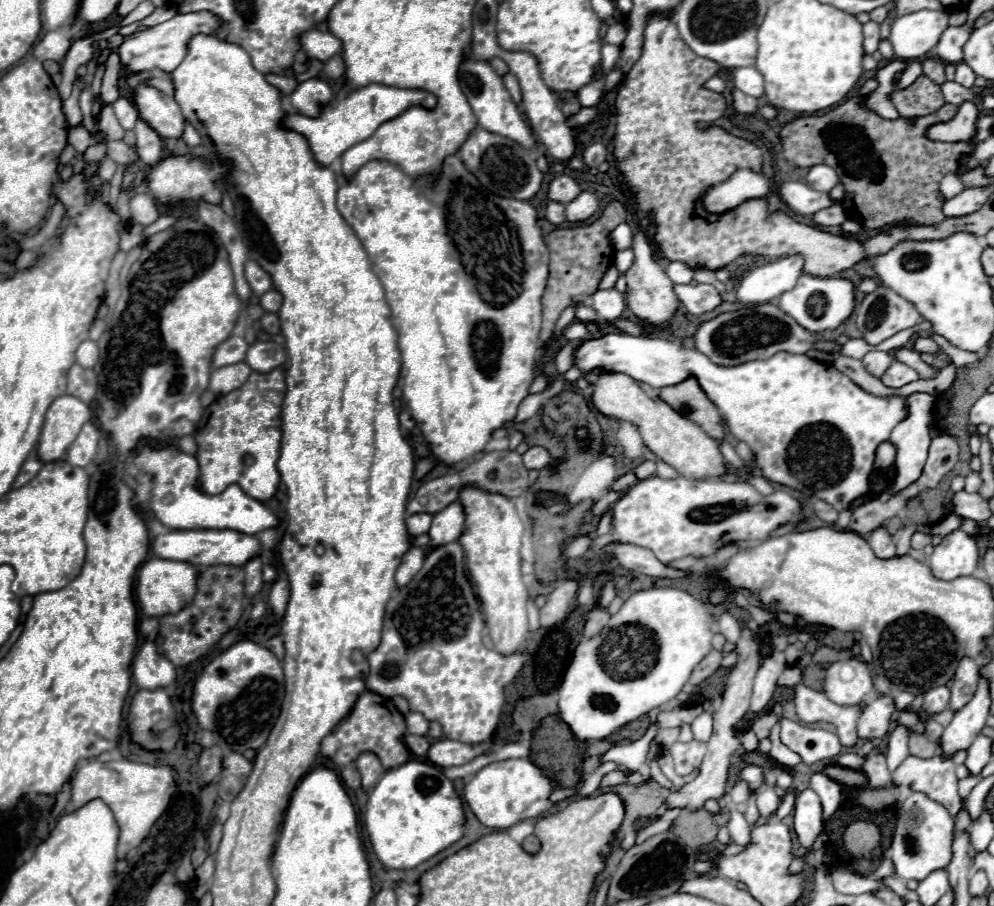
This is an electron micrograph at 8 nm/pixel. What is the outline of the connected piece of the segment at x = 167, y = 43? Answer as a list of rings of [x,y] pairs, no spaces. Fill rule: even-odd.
[[[194,11],[194,13],[176,15],[162,25],[156,25],[156,27],[144,29],[144,31],[136,31],[134,35],[128,35],[120,47],[122,65],[126,65],[128,71],[136,71],[136,73],[142,73],[146,69],[160,69],[164,73],[170,73],[182,63],[182,59],[186,55],[188,41],[196,33],[214,33],[220,27],[222,27],[222,21],[216,15],[212,15],[210,11]]]

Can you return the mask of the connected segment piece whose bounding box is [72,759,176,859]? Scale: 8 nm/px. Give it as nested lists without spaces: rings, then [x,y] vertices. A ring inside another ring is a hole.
[[[92,759],[84,763],[74,775],[72,809],[76,811],[92,799],[102,799],[112,809],[114,819],[120,827],[118,859],[126,859],[128,853],[148,837],[152,825],[170,805],[174,791],[176,791],[176,779],[172,767],[168,765],[146,765],[128,759],[102,763],[98,759]]]

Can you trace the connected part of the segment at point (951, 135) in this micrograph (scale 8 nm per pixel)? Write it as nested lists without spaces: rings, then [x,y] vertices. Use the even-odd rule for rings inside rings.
[[[964,101],[960,111],[948,123],[938,123],[928,129],[928,137],[934,141],[972,141],[976,137],[978,109],[972,101]]]

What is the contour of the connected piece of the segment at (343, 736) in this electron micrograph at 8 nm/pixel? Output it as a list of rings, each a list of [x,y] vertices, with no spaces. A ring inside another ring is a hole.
[[[366,691],[358,697],[352,713],[330,735],[322,739],[320,753],[334,767],[344,767],[356,761],[360,753],[372,751],[380,759],[384,769],[394,769],[410,759],[410,751],[404,743],[404,733],[406,733],[404,715],[394,707],[394,703],[382,695]]]

